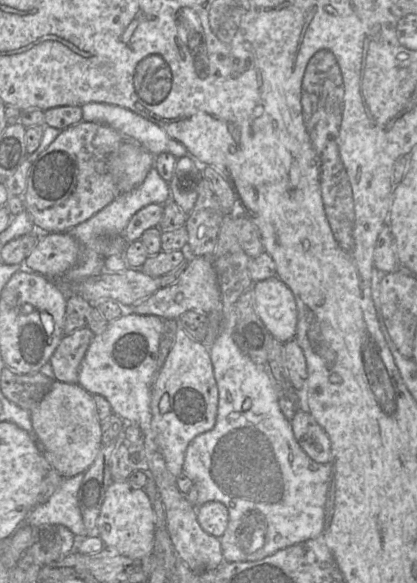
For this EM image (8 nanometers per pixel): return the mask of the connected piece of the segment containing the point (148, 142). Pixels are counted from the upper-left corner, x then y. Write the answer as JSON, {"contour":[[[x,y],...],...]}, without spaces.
{"contour":[[[97,102],[86,103],[81,106],[81,109],[82,121],[108,125],[125,138],[136,141],[154,156],[167,152],[177,158],[188,156],[201,171],[207,166],[156,123],[130,109]]]}

